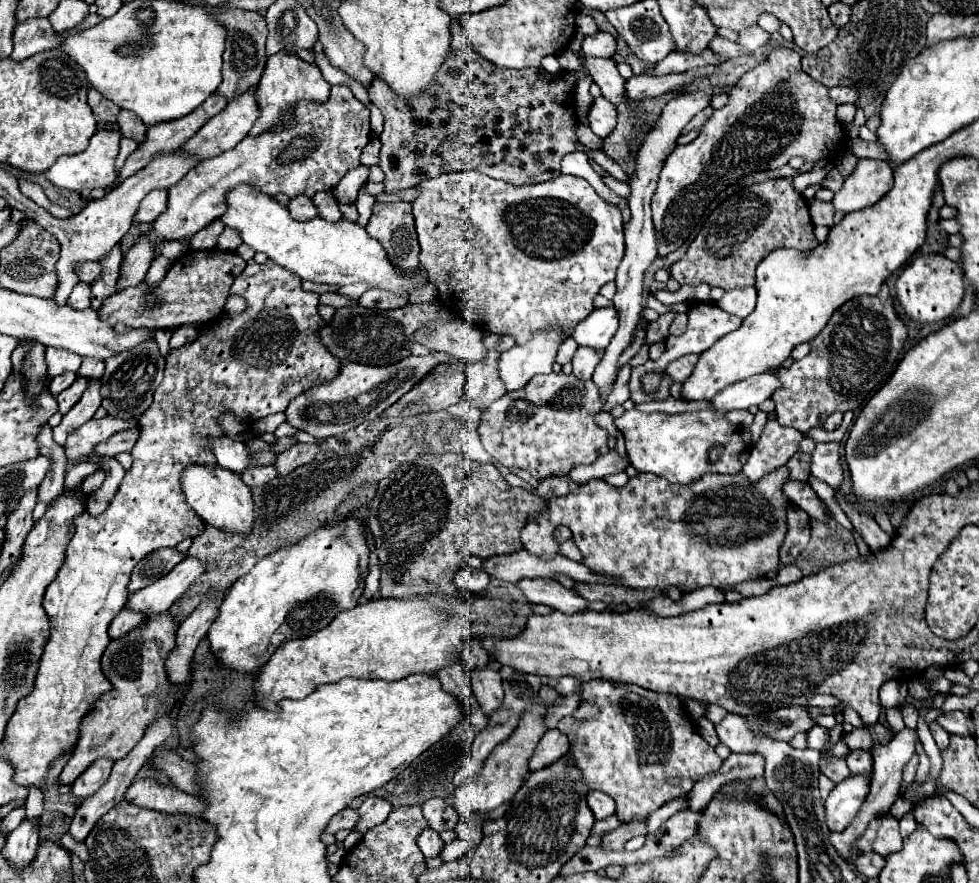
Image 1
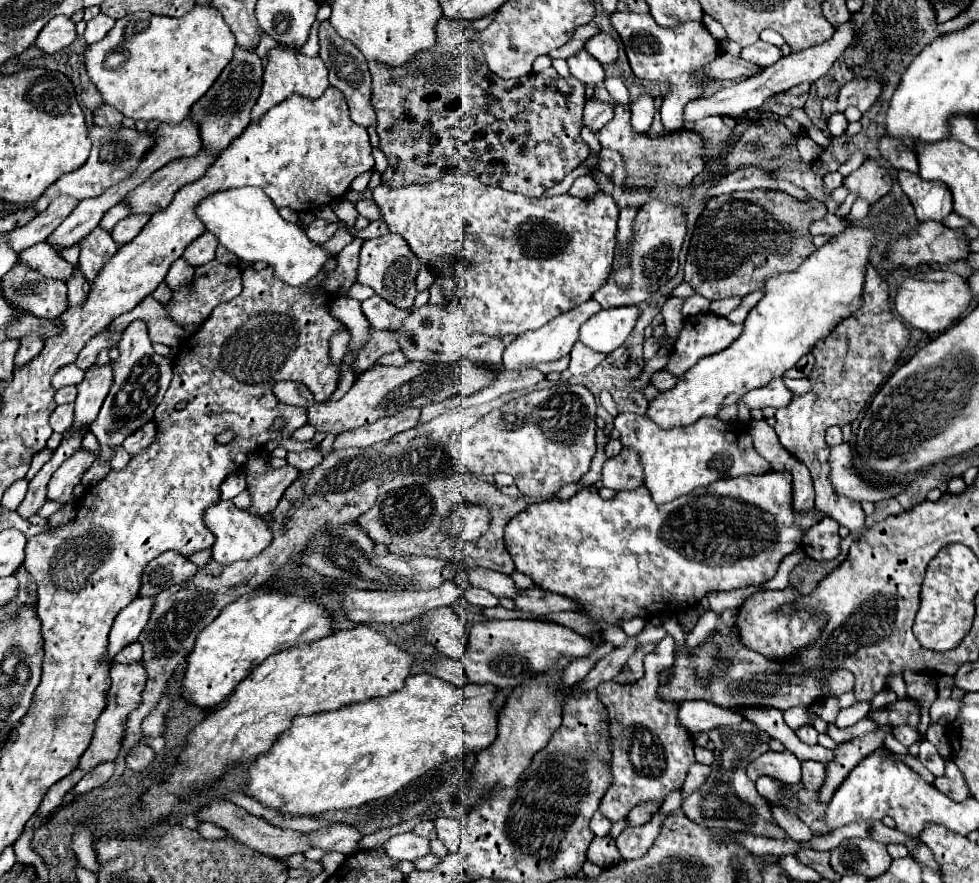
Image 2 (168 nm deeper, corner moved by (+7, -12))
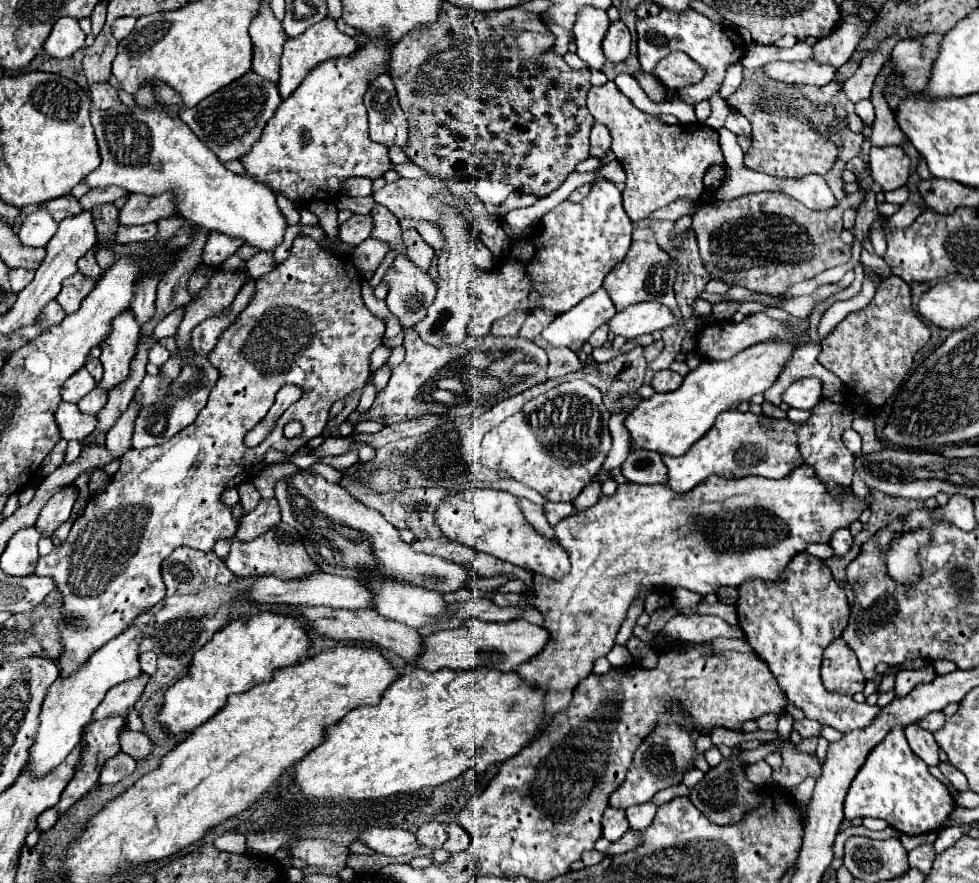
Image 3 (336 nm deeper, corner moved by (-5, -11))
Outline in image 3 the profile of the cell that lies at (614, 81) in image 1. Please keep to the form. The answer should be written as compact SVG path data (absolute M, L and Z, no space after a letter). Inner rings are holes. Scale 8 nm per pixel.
M584 6L584 10L580 10L580 14L576 14L576 26L574 26L574 36L576 36L576 44L578 44L578 56L588 64L588 68L596 68L602 70L602 64L606 62L604 54L602 54L602 40L604 34L608 32L608 16L604 10L596 10L596 8L588 8Z

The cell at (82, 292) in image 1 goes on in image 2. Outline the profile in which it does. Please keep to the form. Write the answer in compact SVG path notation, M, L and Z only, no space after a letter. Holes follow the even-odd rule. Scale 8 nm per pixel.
M76 269L66 285L68 285L68 307L80 307L86 301L86 297L88 297L90 283Z

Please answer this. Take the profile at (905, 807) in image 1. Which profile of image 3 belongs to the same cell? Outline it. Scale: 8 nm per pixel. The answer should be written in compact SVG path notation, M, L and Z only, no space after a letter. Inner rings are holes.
M912 724L912 726L906 726L906 738L908 738L912 752L920 760L924 760L928 766L938 764L938 744L936 744L932 732L922 730L916 724Z

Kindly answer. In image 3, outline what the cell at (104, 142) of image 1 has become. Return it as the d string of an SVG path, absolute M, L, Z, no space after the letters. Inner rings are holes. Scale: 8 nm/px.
M122 104L112 110L94 110L90 116L102 156L102 164L86 176L86 182L92 188L104 188L114 184L126 188L128 192L140 192L148 196L172 192L178 214L196 226L244 238L248 244L260 250L274 250L282 242L288 224L276 204L274 192L262 184L256 184L248 176L238 176L230 172L178 116L164 114L164 108L146 108L146 112L132 112Z

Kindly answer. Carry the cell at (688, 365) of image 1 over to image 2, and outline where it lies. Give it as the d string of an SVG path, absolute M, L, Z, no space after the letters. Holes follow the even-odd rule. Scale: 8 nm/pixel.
M658 371L658 373L652 375L652 385L654 385L658 391L668 391L668 389L672 389L676 383L678 383L678 377L674 377L674 375L668 373L668 371Z

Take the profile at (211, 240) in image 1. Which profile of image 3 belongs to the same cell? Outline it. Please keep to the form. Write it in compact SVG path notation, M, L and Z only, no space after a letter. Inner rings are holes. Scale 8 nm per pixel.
M210 232L208 242L206 242L206 246L204 246L202 262L210 264L210 266L218 266L220 262L224 262L224 258L236 254L236 250L238 250L242 244L244 244L244 242L240 242L240 238L228 238L226 234Z

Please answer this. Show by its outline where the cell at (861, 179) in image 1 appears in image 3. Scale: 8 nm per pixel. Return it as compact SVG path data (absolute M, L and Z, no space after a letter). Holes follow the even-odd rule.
M872 146L870 170L874 182L878 182L884 192L890 192L906 184L910 172L910 158L900 146Z

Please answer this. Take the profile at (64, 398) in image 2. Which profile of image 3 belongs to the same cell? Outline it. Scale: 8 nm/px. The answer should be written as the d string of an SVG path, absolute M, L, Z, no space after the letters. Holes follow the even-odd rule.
M96 386L90 394L86 394L86 396L80 400L78 408L80 408L82 412L86 412L86 414L96 416L96 414L104 408L104 402L106 402L106 400L108 400L108 392L106 392L106 390L100 390L100 386Z

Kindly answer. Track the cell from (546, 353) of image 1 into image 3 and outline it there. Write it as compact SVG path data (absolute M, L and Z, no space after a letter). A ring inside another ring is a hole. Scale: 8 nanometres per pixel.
M604 288L590 294L572 310L560 314L546 330L542 330L542 338L552 346L570 346L572 342L586 342L588 336L608 322L616 314L616 308Z

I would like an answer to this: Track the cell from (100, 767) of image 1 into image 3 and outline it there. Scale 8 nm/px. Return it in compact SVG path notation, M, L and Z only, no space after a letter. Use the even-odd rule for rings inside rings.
M124 752L116 754L114 758L110 758L100 772L100 784L116 784L120 782L124 776L130 776L136 768L136 760Z

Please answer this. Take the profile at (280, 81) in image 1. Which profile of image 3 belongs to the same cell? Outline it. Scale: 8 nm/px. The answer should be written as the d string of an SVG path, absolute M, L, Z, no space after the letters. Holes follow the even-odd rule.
M326 16L322 22L318 22L316 26L310 26L300 38L288 38L284 42L284 52L282 52L282 68L280 68L280 96L282 100L286 100L306 78L306 74L320 62L328 60L328 58L340 58L340 56L350 56L356 50L356 40L352 36L342 34L336 28L336 20Z

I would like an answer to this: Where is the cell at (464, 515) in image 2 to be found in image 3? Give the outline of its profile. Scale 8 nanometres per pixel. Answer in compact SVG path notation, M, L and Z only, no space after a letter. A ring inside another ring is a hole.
M472 488L466 492L458 492L454 496L448 496L436 508L434 520L448 540L520 566L532 574L560 580L570 570L570 560L564 548L558 546L558 542L540 536L532 528L532 524L524 518L518 506L518 498L510 492L492 488Z

